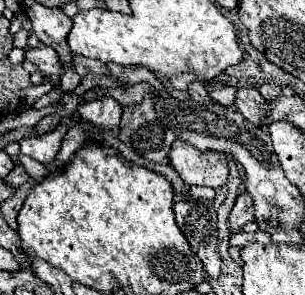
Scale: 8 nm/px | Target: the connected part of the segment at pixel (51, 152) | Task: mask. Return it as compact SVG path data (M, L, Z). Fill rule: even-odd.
M59 125L57 129L39 135L39 137L23 137L19 141L21 153L37 159L39 163L51 163L61 147L61 139L67 133L67 125Z

